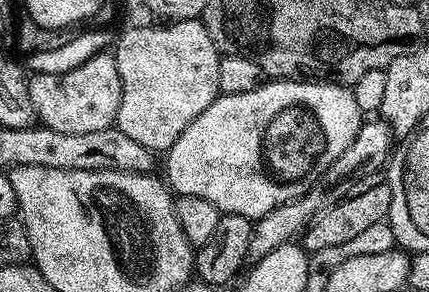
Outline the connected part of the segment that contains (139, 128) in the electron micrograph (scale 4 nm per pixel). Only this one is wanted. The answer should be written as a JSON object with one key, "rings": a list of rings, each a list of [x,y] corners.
{"rings":[[[200,18],[166,22],[165,27],[129,25],[115,39],[117,68],[121,78],[121,100],[116,128],[139,141],[148,151],[168,152],[175,141],[221,94],[219,49]]]}

